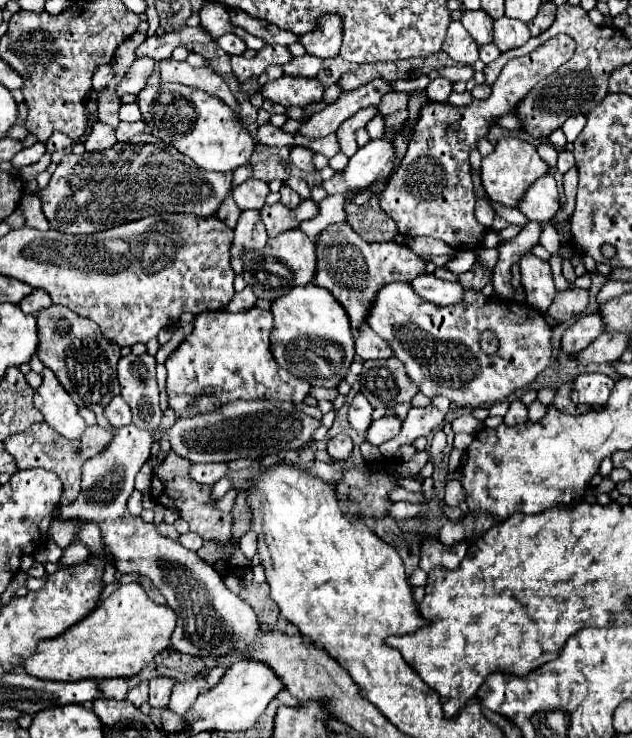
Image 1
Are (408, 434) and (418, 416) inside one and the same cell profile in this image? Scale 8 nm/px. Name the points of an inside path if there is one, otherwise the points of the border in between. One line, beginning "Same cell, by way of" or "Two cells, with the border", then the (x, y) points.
Same cell, by way of (414, 425)

